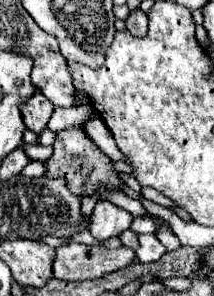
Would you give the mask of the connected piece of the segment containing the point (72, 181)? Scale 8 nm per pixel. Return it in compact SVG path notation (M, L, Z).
M80 126L56 134L54 154L46 162L46 168L48 168L48 172L46 172L48 178L62 176L66 180L68 188L72 190L72 194L76 194L78 198L94 194L94 192L102 192L104 188L118 190L122 184L122 180L118 178L118 172L112 168L112 160L96 148L96 144L82 132Z

